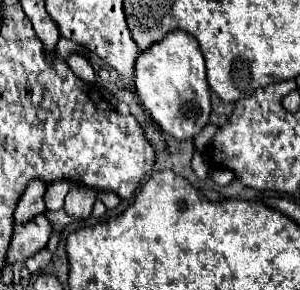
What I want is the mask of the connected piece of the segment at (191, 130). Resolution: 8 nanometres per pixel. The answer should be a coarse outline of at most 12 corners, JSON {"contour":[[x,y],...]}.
{"contour":[[169,32],[137,56],[135,88],[155,124],[191,140],[209,124],[197,40]]}

